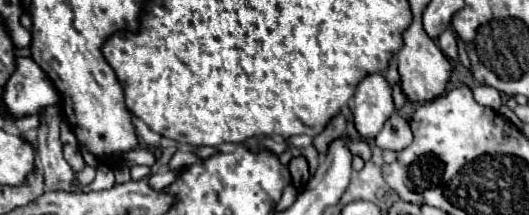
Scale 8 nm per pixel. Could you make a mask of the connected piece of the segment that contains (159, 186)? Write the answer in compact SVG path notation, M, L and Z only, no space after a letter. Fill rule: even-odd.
M162 171L162 173L152 173L148 177L148 185L154 189L154 191L162 191L164 187L168 187L178 175L172 173L172 171Z

